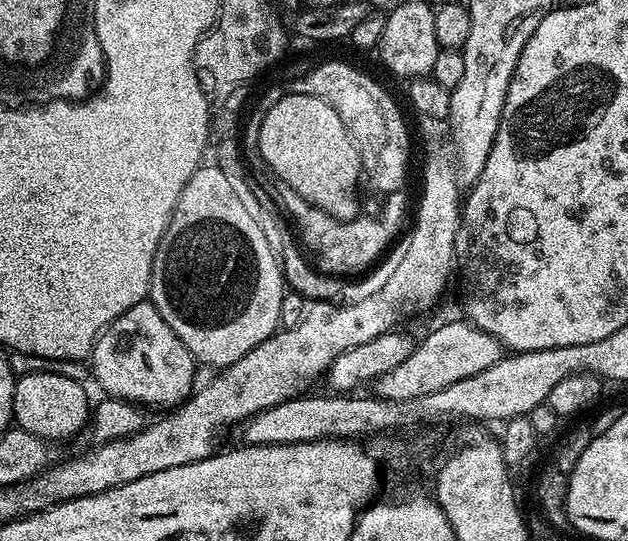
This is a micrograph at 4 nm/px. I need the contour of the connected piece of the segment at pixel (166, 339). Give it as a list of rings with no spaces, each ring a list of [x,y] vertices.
[[[148,302],[131,306],[131,310],[124,312],[97,337],[92,360],[91,376],[97,379],[98,386],[105,391],[102,392],[104,395],[128,400],[138,406],[180,401],[194,387],[193,355],[187,346],[183,346],[179,334],[163,322],[163,314],[159,314],[159,310]]]

